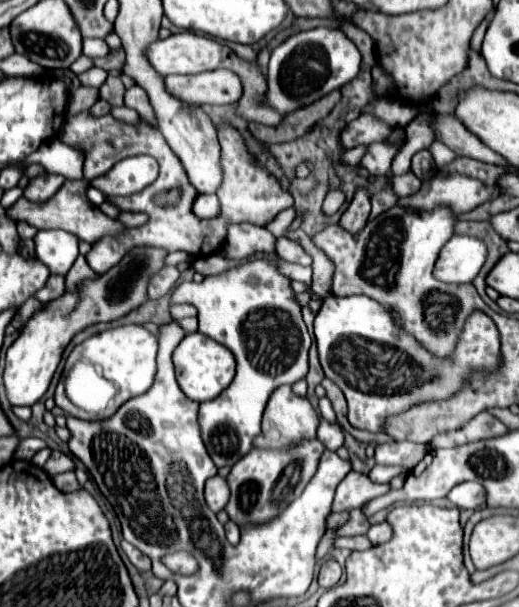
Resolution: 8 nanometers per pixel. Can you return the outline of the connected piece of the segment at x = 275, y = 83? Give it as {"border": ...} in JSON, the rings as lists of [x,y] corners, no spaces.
{"border":[[[317,27],[301,31],[285,39],[271,53],[267,67],[267,91],[261,97],[265,107],[271,107],[279,115],[289,115],[299,107],[307,107],[319,101],[323,95],[341,89],[359,75],[361,55],[357,47],[339,29]]]}

